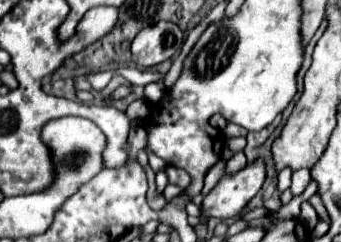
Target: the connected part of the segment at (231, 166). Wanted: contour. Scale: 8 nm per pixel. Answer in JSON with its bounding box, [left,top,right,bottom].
[224,153,246,175]

